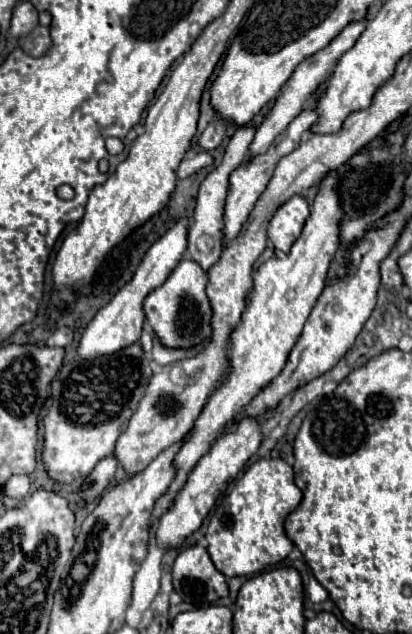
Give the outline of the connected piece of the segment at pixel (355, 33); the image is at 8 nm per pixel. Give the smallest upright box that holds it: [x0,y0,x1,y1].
[250,22,366,156]

